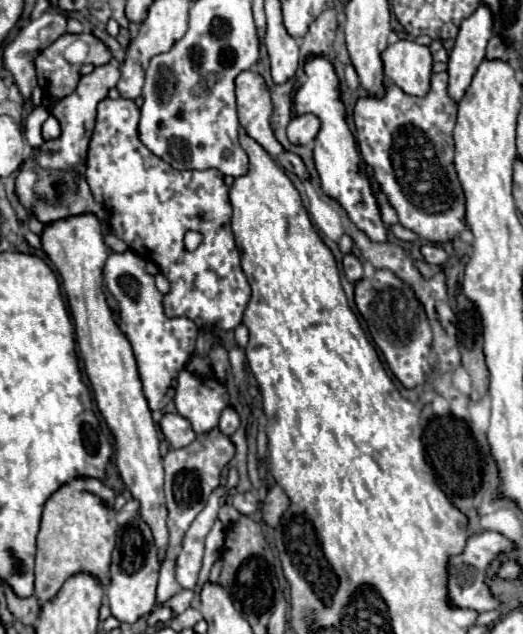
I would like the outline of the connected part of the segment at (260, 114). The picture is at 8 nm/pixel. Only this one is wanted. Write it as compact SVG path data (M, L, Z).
M248 69L248 71L242 71L242 73L234 79L234 87L236 87L238 119L240 119L240 125L246 129L246 133L248 133L254 141L258 141L258 143L266 149L266 153L268 153L272 159L276 159L278 165L282 165L286 171L296 173L302 181L308 181L310 175L306 173L306 165L304 165L304 161L302 161L298 155L284 151L282 145L276 141L276 137L274 137L274 133L272 133L272 127L270 127L272 101L270 101L270 91L268 91L268 87L266 87L262 75L256 73L256 71L250 71L250 69Z

